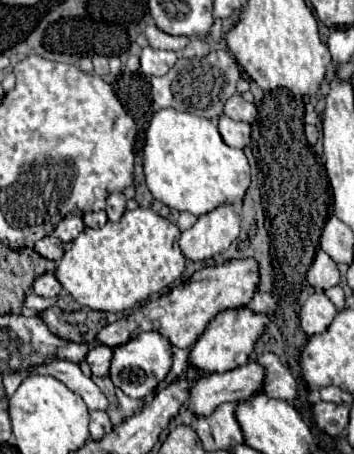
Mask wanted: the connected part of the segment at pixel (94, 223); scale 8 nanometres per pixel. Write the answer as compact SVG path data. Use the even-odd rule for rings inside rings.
M97 211L97 212L87 213L87 215L83 215L83 222L85 226L89 228L103 227L103 225L107 223L106 212Z

